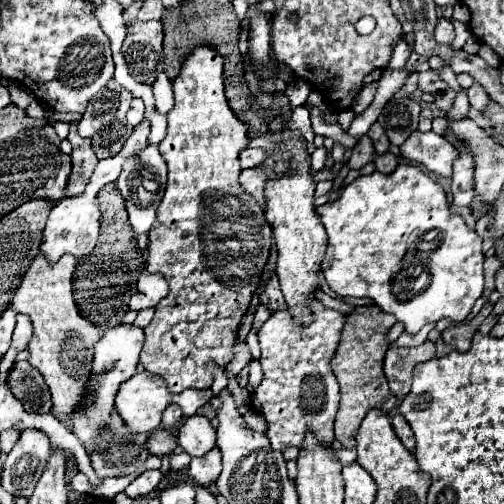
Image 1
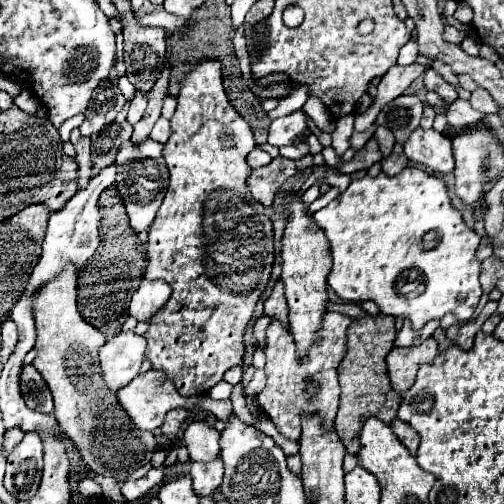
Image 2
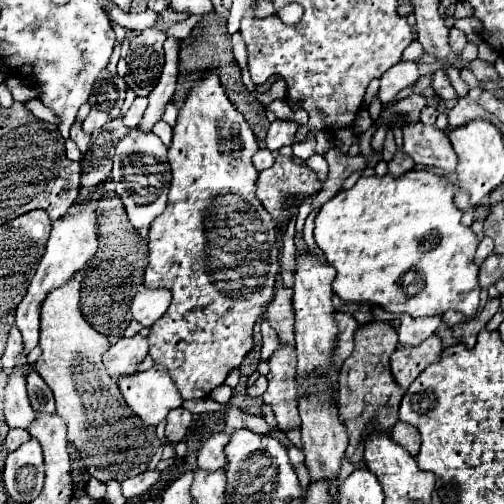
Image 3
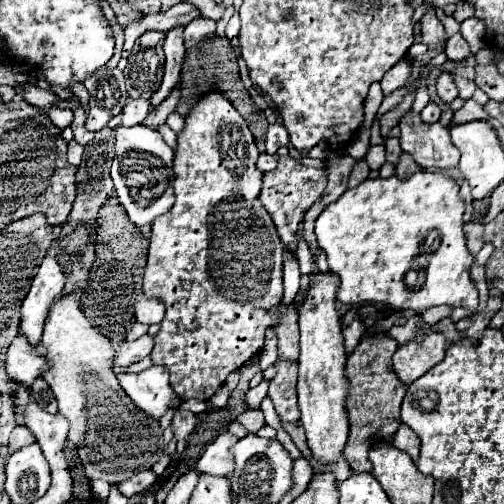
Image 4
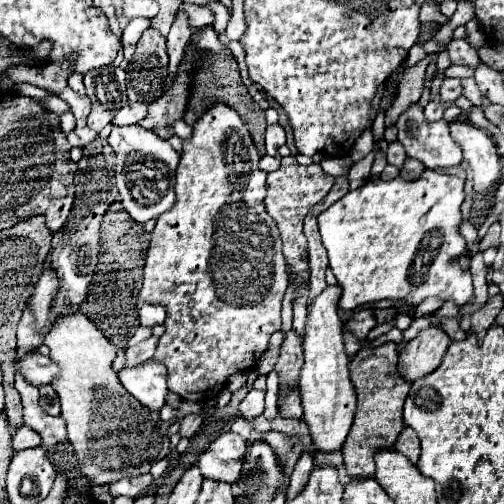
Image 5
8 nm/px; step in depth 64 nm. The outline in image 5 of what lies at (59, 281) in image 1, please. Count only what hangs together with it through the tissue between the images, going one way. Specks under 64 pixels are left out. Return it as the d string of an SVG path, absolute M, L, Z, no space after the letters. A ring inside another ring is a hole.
M82 312L60 314L52 328L46 332L44 344L50 348L50 358L60 368L60 374L52 380L52 388L56 390L62 404L62 418L68 424L68 440L74 446L82 474L90 482L110 484L120 478L144 474L152 468L154 462L158 462L170 452L170 438L166 436L170 422L162 422L158 412L150 412L148 408L140 406L124 390L116 372L112 370L112 360L116 358L114 344L88 320L88 316L84 316Z

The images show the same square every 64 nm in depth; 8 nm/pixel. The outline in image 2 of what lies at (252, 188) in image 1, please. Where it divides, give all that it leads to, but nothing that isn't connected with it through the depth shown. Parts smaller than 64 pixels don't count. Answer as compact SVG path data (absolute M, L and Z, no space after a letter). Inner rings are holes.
M276 156L270 164L256 168L250 172L250 176L246 178L246 184L252 192L252 196L264 204L264 206L272 206L276 192L280 192L282 184L296 172L296 164L288 158Z

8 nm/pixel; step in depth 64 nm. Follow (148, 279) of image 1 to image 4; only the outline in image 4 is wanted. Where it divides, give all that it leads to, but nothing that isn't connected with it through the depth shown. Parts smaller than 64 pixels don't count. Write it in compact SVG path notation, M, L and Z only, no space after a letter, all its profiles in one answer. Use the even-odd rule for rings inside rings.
M144 294L138 298L134 306L134 316L142 324L158 324L164 318L164 302L158 298L146 298Z

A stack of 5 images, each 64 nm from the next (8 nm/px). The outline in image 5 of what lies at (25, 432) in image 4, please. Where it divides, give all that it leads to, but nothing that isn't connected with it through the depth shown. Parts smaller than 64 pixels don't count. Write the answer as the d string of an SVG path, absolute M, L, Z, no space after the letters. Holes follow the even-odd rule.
M20 426L16 430L16 434L12 434L12 446L16 452L26 450L26 448L36 448L36 446L40 446L40 436L36 436L36 432L32 432L32 428Z

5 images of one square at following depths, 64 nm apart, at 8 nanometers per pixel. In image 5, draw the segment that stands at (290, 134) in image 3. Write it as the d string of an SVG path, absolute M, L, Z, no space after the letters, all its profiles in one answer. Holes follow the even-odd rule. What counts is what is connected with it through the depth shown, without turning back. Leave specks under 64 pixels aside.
M274 124L274 126L268 126L266 128L266 154L268 156L274 156L276 150L280 146L286 144L286 132L280 124Z

